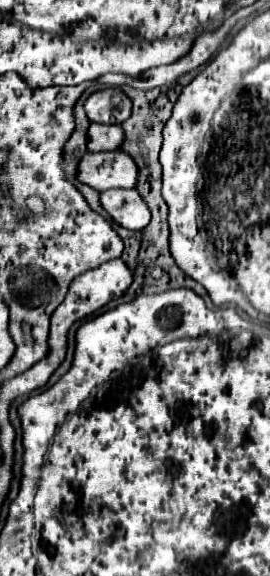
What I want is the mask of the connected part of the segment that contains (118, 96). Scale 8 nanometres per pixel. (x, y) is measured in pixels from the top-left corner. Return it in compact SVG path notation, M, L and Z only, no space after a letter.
M100 88L84 102L90 122L122 124L130 116L130 100L120 88Z

